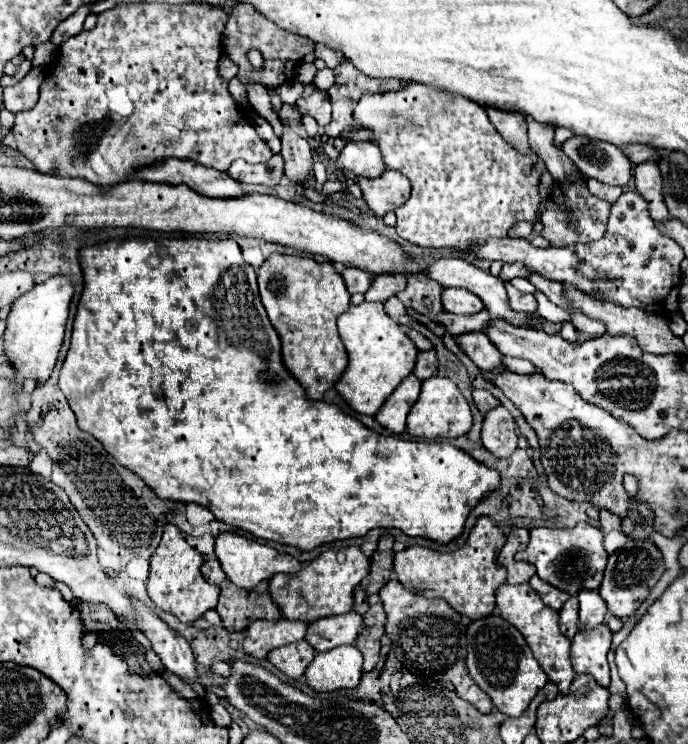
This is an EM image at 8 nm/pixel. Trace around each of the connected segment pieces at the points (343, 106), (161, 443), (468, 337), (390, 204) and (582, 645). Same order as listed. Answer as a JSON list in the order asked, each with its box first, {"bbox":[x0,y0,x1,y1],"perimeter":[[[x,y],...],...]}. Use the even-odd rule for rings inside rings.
[{"bbox":[324,60,404,138],"perimeter":[[[348,60],[340,62],[334,68],[336,82],[328,88],[328,98],[332,102],[332,122],[324,128],[326,136],[340,138],[346,130],[362,130],[352,118],[354,106],[358,104],[362,94],[376,94],[376,92],[390,92],[404,88],[402,80],[374,80],[354,68]]]},{"bbox":[60,238,500,550],"perimeter":[[[182,238],[182,240],[110,240],[106,244],[80,248],[80,266],[84,274],[84,290],[78,302],[72,342],[60,370],[60,390],[70,408],[76,412],[78,426],[90,432],[108,454],[122,466],[138,474],[150,490],[162,500],[194,502],[208,508],[216,520],[242,528],[256,538],[278,544],[296,546],[300,550],[314,550],[316,546],[336,540],[364,536],[372,528],[398,528],[408,536],[422,536],[438,544],[448,544],[464,530],[464,522],[472,508],[500,488],[500,472],[474,460],[464,450],[448,442],[402,440],[398,436],[384,436],[362,426],[338,406],[328,402],[314,402],[304,398],[302,386],[290,376],[280,358],[280,338],[268,322],[266,310],[260,302],[256,272],[244,262],[240,246],[232,238]]]},{"bbox":[456,332,504,370],"perimeter":[[[466,332],[462,336],[456,336],[456,344],[464,350],[464,354],[480,370],[504,368],[502,366],[502,354],[498,350],[494,350],[494,346],[488,342],[484,332]]]},{"bbox":[358,170,410,218],"perimeter":[[[386,170],[380,178],[358,178],[362,196],[374,216],[382,218],[410,198],[410,182],[396,170]]]},{"bbox":[572,624,612,688],"perimeter":[[[600,624],[590,630],[580,630],[576,642],[572,640],[572,668],[576,674],[590,674],[604,688],[610,686],[610,668],[608,668],[608,650],[612,646],[612,632],[606,624]]]}]

